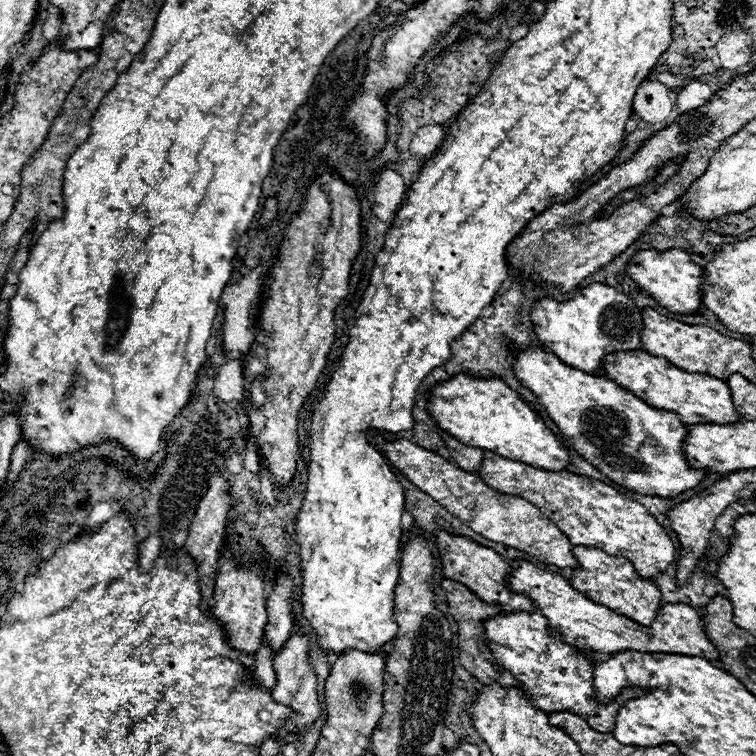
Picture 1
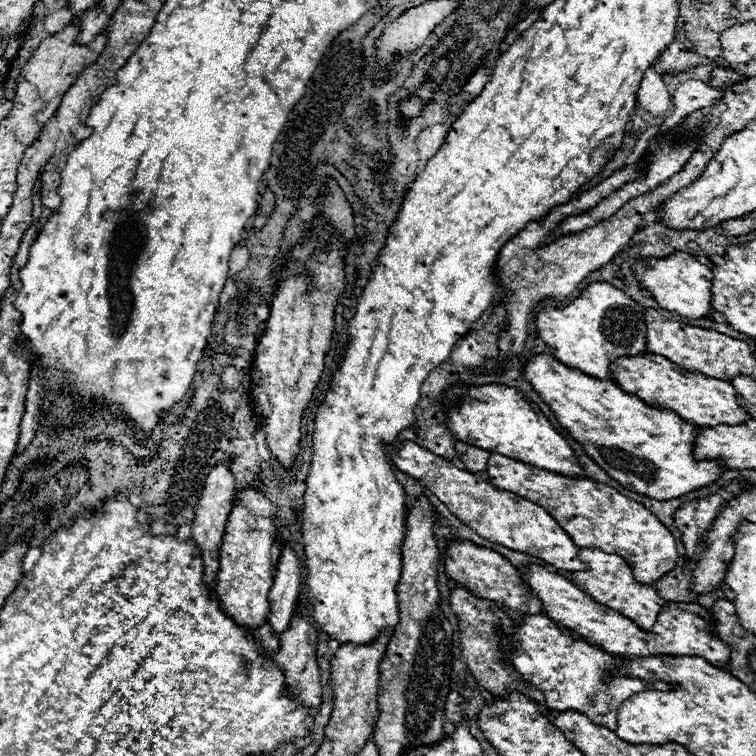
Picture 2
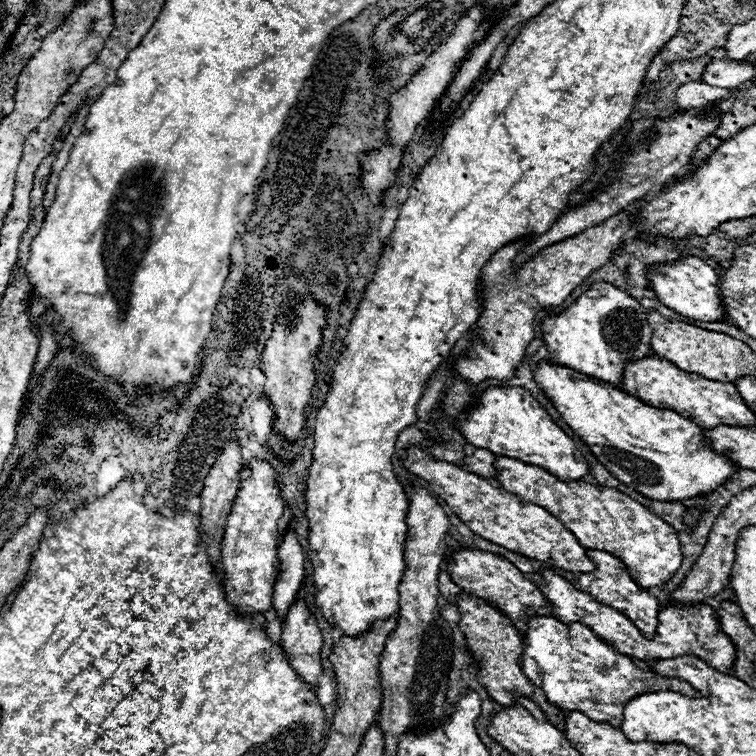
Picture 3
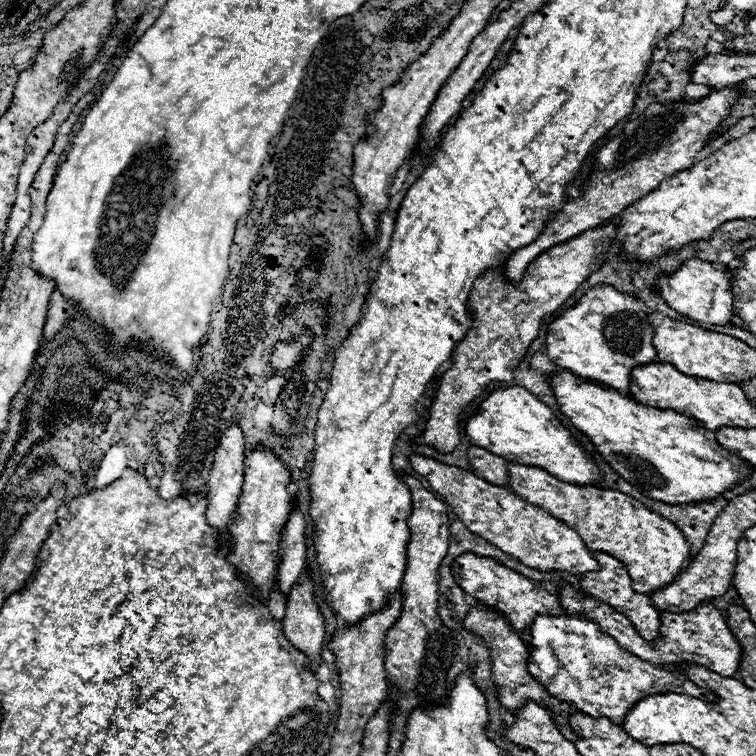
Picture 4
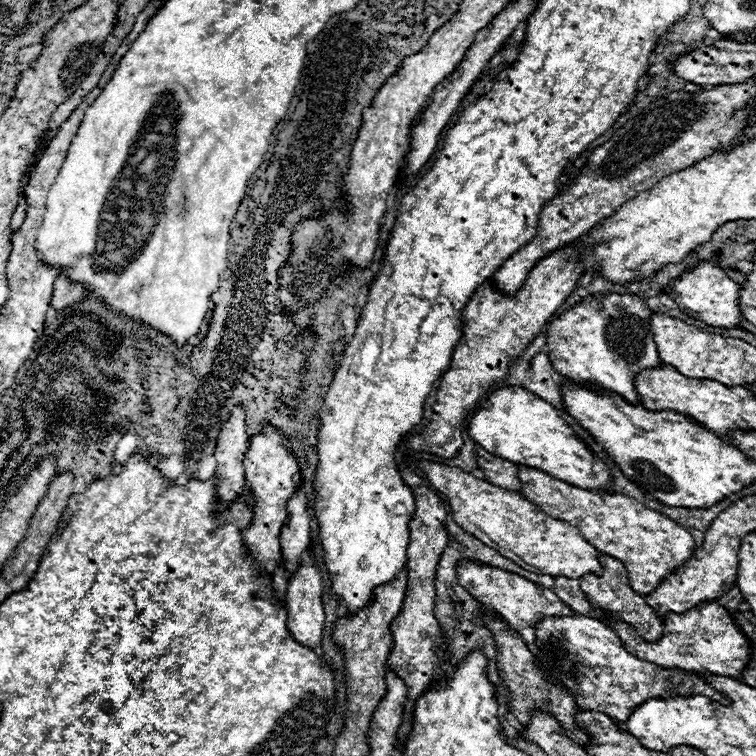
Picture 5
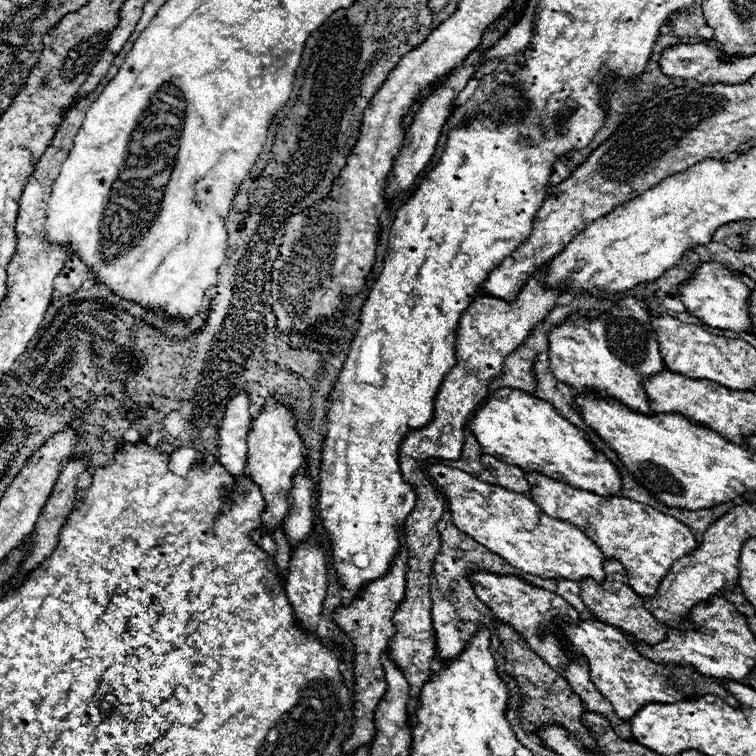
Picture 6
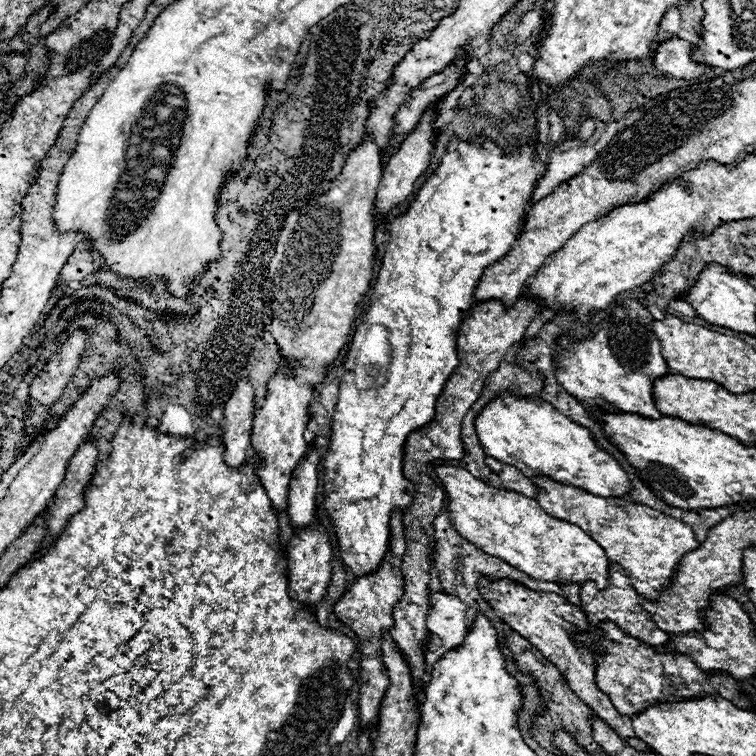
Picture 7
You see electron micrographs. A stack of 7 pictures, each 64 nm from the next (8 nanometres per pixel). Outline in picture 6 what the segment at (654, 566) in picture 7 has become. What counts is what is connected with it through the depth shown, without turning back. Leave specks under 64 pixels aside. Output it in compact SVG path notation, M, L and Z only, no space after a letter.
M526 472L524 478L530 484L530 500L538 504L544 514L578 526L592 542L596 542L606 558L618 560L626 568L630 586L644 598L652 598L672 564L678 558L688 556L698 546L688 526L636 500L622 496L598 496L540 472Z

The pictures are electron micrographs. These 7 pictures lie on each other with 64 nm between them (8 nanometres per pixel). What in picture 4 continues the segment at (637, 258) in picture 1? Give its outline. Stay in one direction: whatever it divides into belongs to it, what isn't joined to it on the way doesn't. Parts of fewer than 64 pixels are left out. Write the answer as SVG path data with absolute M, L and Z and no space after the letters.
M688 258L676 272L672 274L660 274L656 280L656 290L664 298L664 302L674 308L676 312L704 322L704 324L730 324L734 312L732 312L732 292L730 282L724 272L716 270L710 262L704 262L700 258Z

